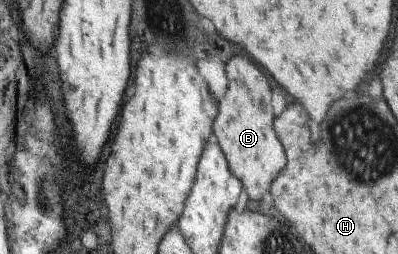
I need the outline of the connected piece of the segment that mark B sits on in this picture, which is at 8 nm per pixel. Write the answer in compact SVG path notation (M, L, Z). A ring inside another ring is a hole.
M242 53L234 55L226 63L226 77L228 85L224 97L217 103L216 117L211 125L212 133L224 154L232 177L240 180L248 199L258 201L262 193L268 191L274 175L284 167L284 151L273 128L270 85L260 67L256 67L256 63L250 63L250 59Z

